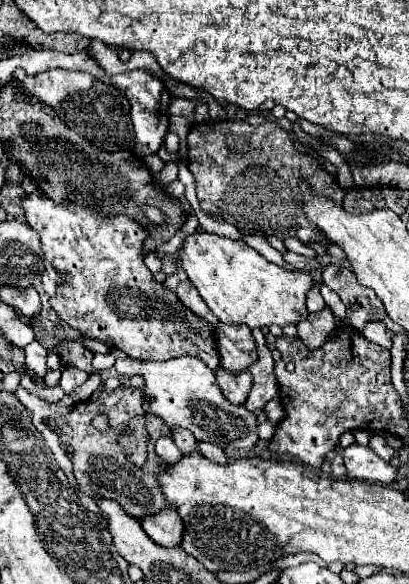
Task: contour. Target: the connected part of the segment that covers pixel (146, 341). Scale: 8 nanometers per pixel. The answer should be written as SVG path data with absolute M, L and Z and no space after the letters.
M37 190L32 194L24 194L20 206L26 214L26 222L40 232L42 236L42 250L46 260L58 268L62 274L72 274L70 284L60 284L56 288L56 296L50 298L52 308L72 328L80 330L86 338L96 338L110 348L118 348L126 352L132 358L140 360L164 360L164 358L176 358L176 356L196 356L200 358L208 368L216 370L220 366L220 356L214 350L214 338L212 338L212 324L204 318L194 316L184 308L176 294L168 290L164 284L156 282L152 272L144 266L142 256L142 242L146 238L146 230L126 218L126 216L106 216L98 212L96 208L82 208L73 202L54 202L44 193L40 195Z

